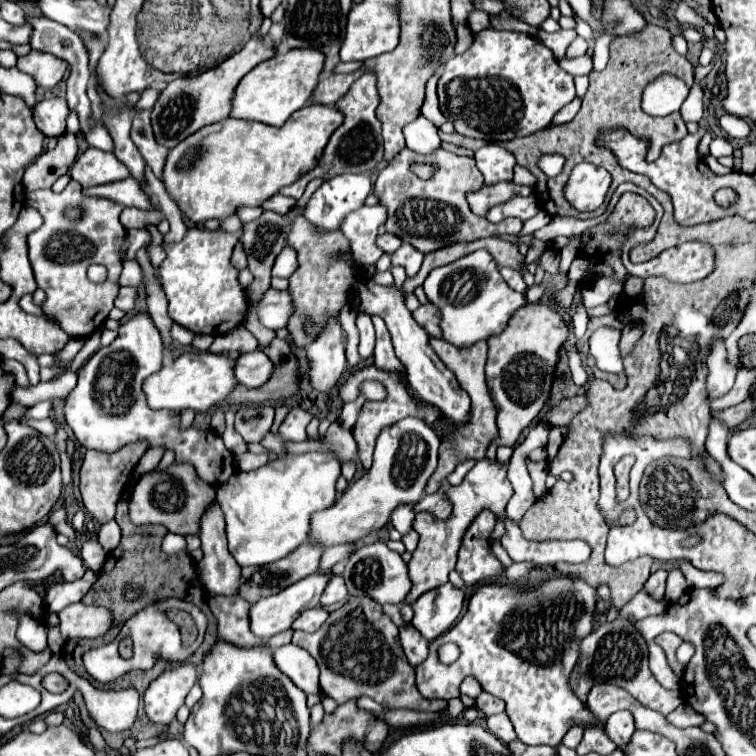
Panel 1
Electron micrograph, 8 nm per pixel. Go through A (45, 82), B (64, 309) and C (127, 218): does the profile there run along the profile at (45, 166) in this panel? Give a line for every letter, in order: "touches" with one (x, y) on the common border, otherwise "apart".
A: apart
B: touches (38, 189)
C: apart

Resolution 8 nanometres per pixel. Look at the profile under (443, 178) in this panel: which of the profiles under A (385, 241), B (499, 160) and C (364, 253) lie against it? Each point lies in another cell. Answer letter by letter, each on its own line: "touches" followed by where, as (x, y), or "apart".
A: touches (395, 235)
B: touches (479, 170)
C: touches (386, 212)

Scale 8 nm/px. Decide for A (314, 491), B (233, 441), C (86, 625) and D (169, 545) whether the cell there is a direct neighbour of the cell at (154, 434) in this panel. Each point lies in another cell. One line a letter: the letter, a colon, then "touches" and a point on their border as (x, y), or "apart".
A: touches (227, 480)
B: touches (225, 445)
C: apart
D: apart

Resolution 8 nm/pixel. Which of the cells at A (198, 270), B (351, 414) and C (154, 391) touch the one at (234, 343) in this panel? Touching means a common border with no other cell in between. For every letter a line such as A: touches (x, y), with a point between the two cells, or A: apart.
A: touches (229, 330)
B: apart
C: touches (221, 353)

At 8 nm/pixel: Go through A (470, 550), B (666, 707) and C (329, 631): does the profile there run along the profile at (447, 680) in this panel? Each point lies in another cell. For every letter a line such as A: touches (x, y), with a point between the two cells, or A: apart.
A: touches (486, 582)
B: touches (575, 666)
C: touches (421, 693)

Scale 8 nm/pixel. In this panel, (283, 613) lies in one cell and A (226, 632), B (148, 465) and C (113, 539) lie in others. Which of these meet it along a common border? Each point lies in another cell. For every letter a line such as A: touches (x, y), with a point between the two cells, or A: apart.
A: touches (249, 625)
B: apart
C: apart

